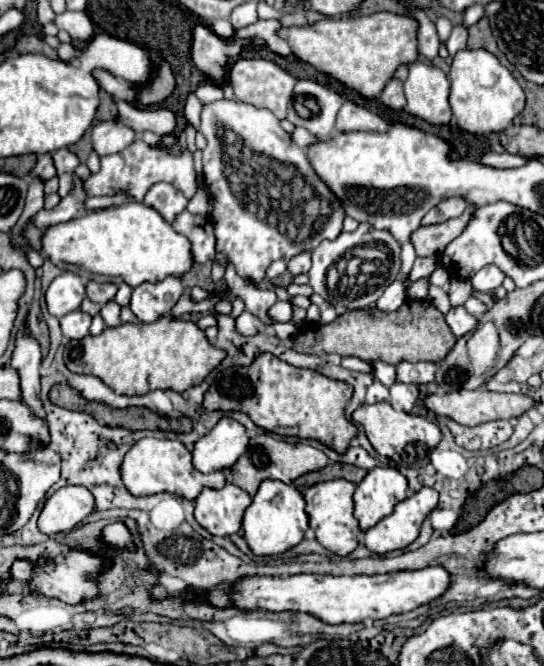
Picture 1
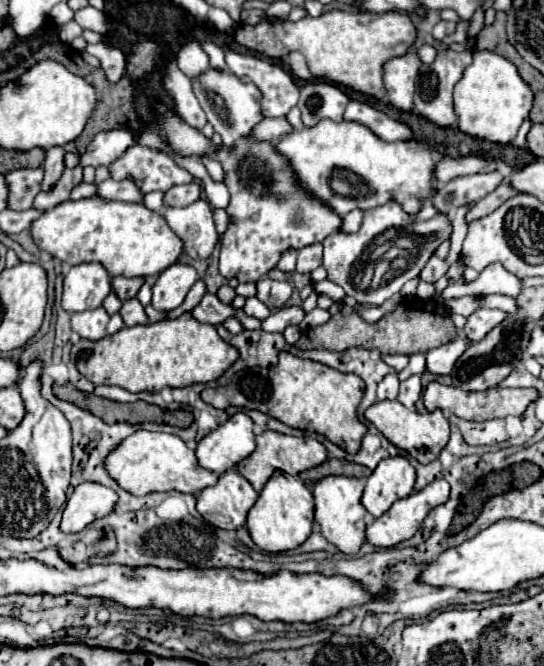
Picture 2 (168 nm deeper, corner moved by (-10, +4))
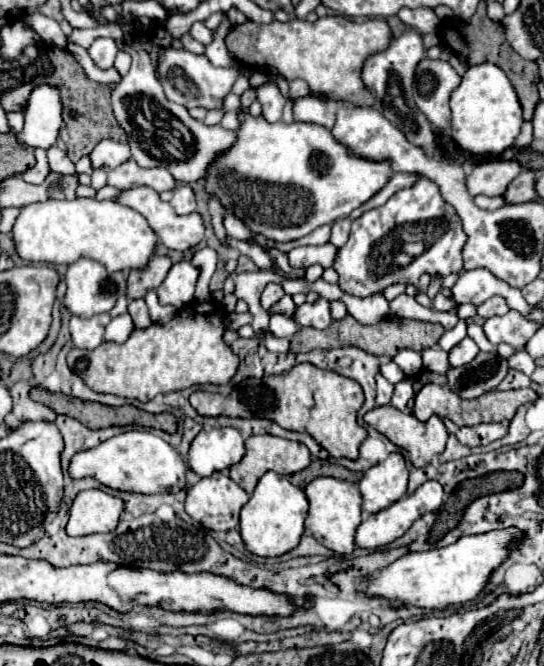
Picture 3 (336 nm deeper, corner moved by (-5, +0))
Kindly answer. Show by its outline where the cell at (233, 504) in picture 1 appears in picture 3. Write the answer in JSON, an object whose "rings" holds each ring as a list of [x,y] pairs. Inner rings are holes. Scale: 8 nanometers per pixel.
{"rings":[[[215,472],[213,476],[209,478],[201,478],[195,486],[191,486],[187,490],[187,500],[185,500],[185,510],[187,514],[197,520],[201,526],[205,526],[207,530],[231,530],[231,528],[237,528],[239,526],[239,512],[241,508],[247,504],[249,496],[247,492],[237,486],[227,472]]]}

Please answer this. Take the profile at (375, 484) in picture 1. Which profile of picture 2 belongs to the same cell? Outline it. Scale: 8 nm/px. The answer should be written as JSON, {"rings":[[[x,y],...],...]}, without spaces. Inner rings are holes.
{"rings":[[[394,456],[382,460],[366,482],[362,496],[364,508],[374,518],[380,518],[396,500],[406,498],[412,492],[414,480],[416,472],[406,458]]]}

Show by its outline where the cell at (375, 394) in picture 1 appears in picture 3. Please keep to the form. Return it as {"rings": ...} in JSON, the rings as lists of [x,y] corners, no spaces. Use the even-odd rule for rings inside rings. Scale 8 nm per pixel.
{"rings":[[[377,376],[377,406],[385,406],[389,404],[393,396],[393,384],[385,378],[385,376]]]}

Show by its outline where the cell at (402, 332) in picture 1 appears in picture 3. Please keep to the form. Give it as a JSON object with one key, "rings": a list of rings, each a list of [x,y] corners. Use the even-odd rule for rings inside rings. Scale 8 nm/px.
{"rings":[[[345,316],[341,320],[333,320],[333,324],[325,330],[317,328],[301,328],[293,338],[291,338],[291,352],[311,352],[315,348],[343,348],[343,346],[355,346],[361,348],[373,356],[387,356],[393,358],[399,350],[415,350],[421,352],[425,348],[431,348],[439,342],[443,336],[445,328],[441,324],[433,322],[421,322],[421,320],[405,320],[405,318],[385,318],[377,326],[359,326],[359,322],[353,316]]]}

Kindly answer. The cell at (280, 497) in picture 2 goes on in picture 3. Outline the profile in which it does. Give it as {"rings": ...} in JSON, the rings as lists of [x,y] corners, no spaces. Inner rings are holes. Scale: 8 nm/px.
{"rings":[[[267,472],[241,510],[241,538],[245,548],[255,556],[283,556],[285,552],[293,550],[303,536],[307,508],[307,496],[299,486],[293,486],[287,476]]]}

